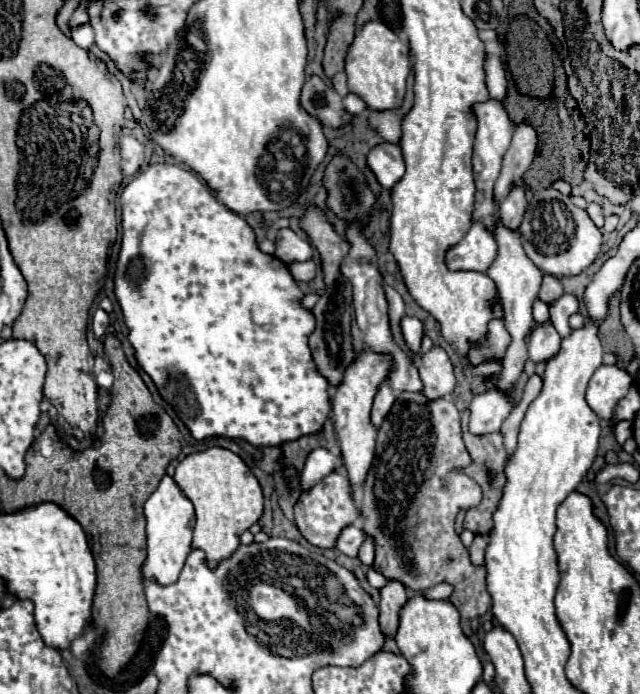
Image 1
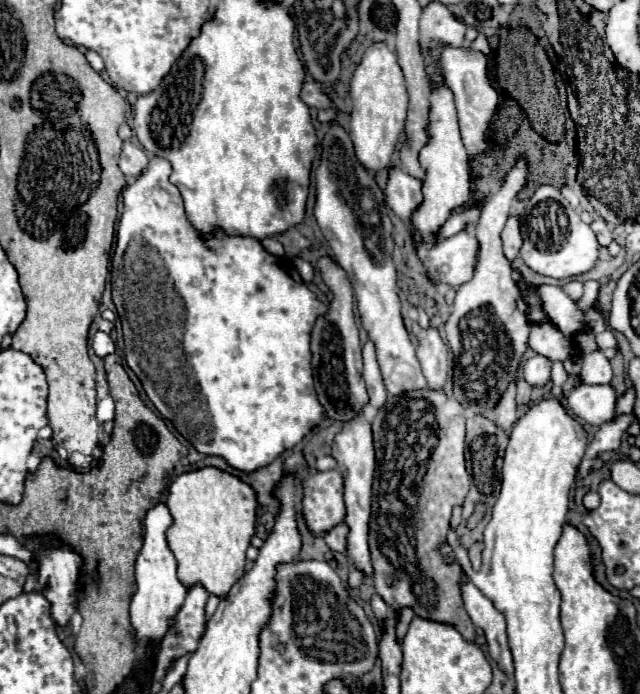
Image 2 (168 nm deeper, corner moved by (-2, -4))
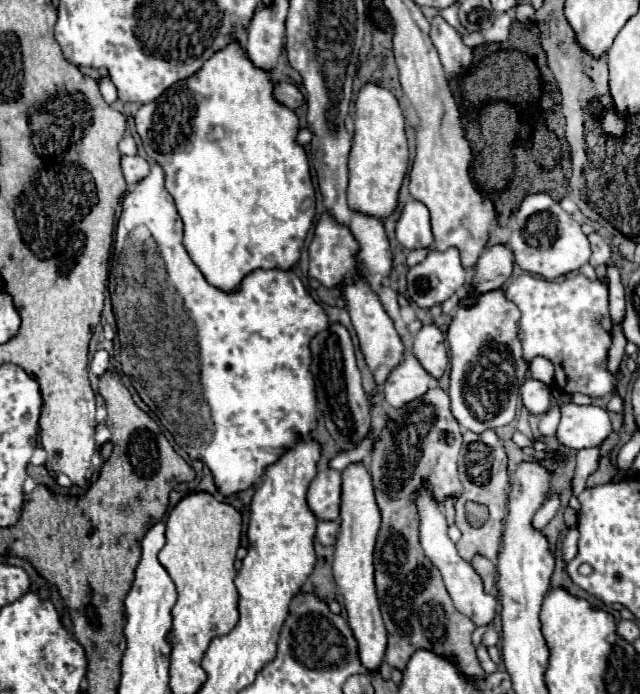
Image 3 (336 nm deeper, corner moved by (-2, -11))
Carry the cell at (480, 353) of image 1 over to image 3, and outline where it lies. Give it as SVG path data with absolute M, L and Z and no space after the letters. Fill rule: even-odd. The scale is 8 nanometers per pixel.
M504 289L486 291L484 295L466 293L458 311L448 325L448 343L450 343L450 401L452 413L464 429L482 433L486 429L496 429L510 423L516 415L520 379L526 379L530 363L522 357L520 345L520 311L506 297ZM474 387L476 399L484 399L484 419L466 403L464 389Z

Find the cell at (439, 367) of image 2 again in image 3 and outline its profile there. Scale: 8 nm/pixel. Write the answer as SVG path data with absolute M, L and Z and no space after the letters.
M426 325L416 333L412 353L430 377L440 379L444 375L448 367L448 357L444 347L444 335L436 325Z

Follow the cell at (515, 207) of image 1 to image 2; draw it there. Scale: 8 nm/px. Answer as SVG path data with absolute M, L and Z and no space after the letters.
M508 218L504 230L502 230L502 246L504 246L504 256L508 258L508 262L512 262L518 256L522 244L522 236L520 236L520 220L518 218Z

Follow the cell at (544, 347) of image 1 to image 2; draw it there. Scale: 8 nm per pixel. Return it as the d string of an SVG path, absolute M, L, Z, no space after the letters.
M534 354L524 364L524 380L532 388L540 388L550 380L550 368L552 368L550 360L544 360L544 356L536 356Z

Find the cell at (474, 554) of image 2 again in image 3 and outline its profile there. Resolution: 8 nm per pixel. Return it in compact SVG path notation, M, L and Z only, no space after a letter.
M476 555L470 563L472 563L474 571L482 577L482 581L484 581L484 591L494 593L494 563L488 561L488 559L482 557L482 555Z

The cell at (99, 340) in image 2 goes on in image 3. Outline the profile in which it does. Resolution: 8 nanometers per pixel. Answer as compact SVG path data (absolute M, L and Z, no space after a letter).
M106 349L96 351L96 355L92 357L92 363L90 363L92 373L100 377L100 375L102 375L102 373L104 373L108 367L110 367L110 355L108 355L108 351L106 351Z

